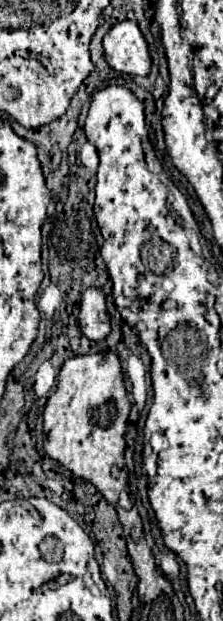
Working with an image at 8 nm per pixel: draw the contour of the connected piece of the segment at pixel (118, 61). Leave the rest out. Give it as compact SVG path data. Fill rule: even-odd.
M131 20L115 24L103 36L103 56L107 64L117 72L147 76L151 70L151 56L147 42L137 22Z

